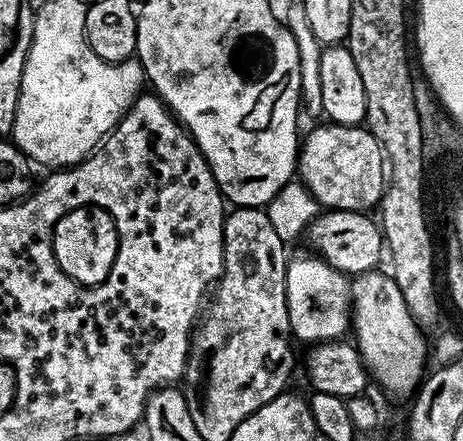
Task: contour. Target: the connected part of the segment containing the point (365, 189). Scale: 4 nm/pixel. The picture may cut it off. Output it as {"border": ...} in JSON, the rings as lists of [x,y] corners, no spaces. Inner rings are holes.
{"border":[[[331,123],[317,124],[317,129],[303,138],[298,154],[298,177],[305,187],[314,195],[314,199],[325,210],[355,209],[357,211],[372,211],[384,198],[386,188],[386,158],[384,148],[378,143],[376,136],[366,127],[359,125],[333,125]]]}

